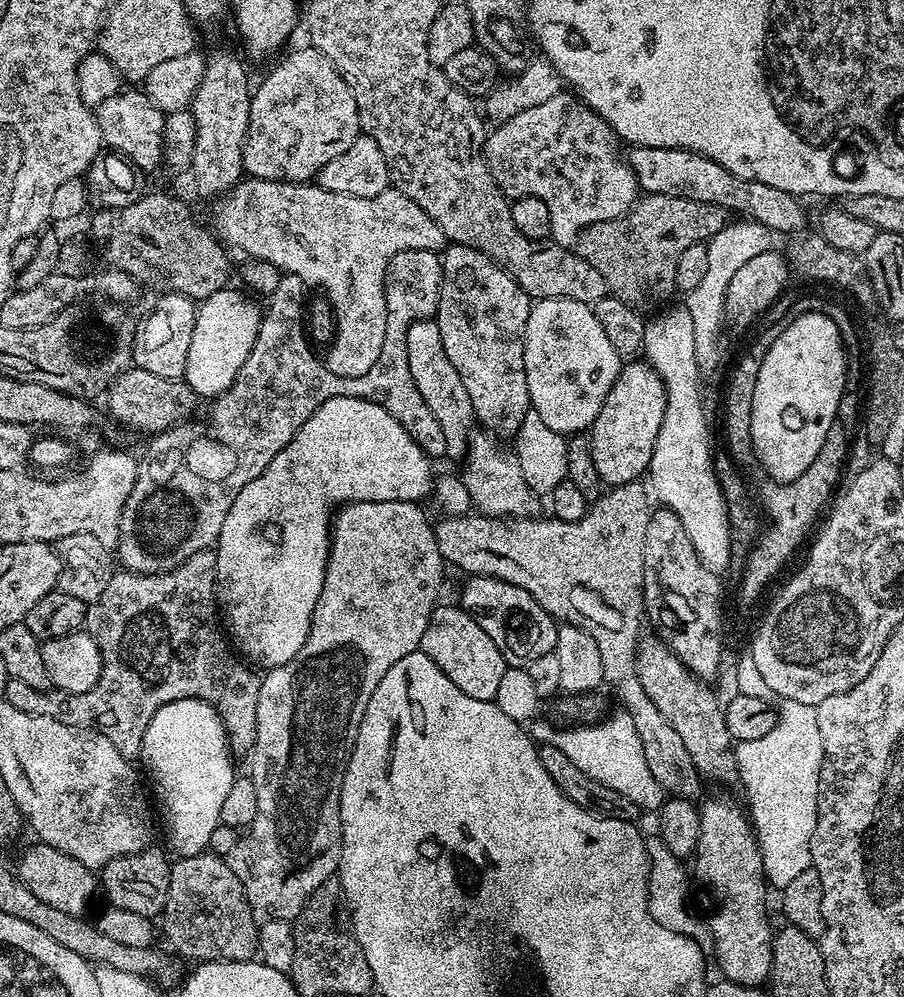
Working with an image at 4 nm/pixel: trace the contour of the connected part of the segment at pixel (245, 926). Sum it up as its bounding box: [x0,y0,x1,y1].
[162,850,260,962]

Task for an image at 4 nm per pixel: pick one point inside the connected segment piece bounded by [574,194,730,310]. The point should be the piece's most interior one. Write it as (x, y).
(637, 253)

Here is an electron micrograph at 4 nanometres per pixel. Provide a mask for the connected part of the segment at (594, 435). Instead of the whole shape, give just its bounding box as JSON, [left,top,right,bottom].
[590,362,667,486]

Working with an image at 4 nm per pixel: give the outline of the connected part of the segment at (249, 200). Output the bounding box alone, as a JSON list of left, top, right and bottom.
[216,177,448,374]

